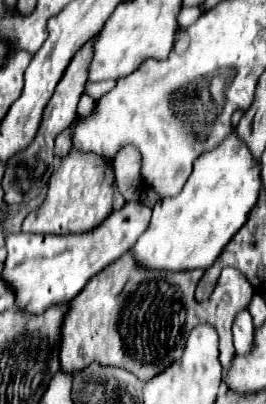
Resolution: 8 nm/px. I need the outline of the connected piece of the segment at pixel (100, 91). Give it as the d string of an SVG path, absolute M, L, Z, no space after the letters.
M103 80L103 82L87 82L85 84L85 92L91 96L91 98L95 98L95 100L99 100L109 88L113 88L113 84L115 84L115 80Z

